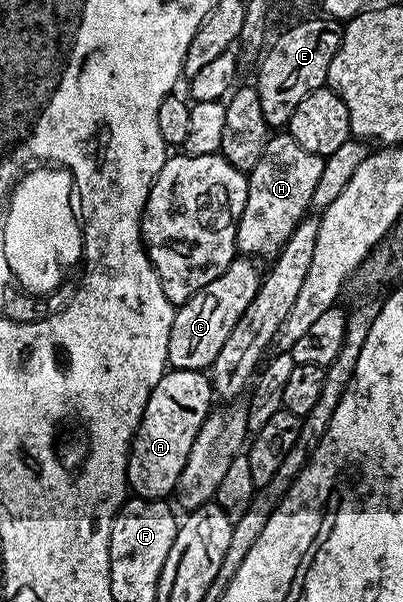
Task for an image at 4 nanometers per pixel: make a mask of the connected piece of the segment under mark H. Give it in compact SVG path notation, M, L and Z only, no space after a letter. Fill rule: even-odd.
M287 133L271 136L262 153L262 161L247 172L246 205L236 230L236 250L244 257L275 257L286 245L290 233L309 214L318 177L322 177L324 159L298 145Z

